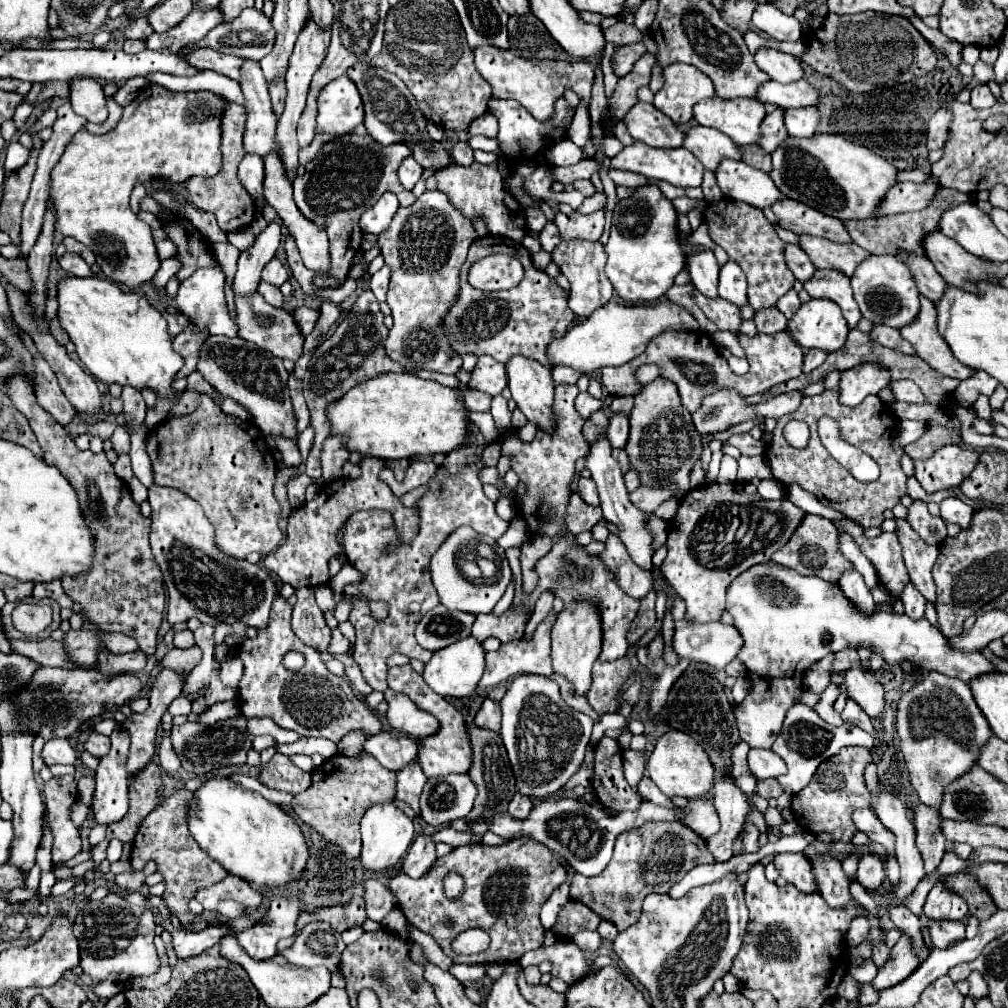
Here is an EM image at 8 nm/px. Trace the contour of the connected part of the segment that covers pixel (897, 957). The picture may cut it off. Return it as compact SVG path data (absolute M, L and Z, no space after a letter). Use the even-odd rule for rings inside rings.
M902 935L898 943L890 949L890 959L882 967L878 967L878 975L872 979L870 985L882 991L886 987L892 987L904 981L916 967L918 967L918 957L912 953L910 939Z

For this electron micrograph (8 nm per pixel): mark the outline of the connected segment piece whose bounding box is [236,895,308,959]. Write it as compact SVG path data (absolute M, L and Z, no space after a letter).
M300 895L278 897L270 903L262 921L238 933L236 939L250 957L270 959L272 955L276 955L276 943L284 937L294 935L298 915L306 911L306 907L308 905L302 901Z

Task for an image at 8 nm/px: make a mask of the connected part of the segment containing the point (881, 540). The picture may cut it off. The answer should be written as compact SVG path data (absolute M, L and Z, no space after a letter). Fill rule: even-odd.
M834 521L834 523L856 539L862 553L874 565L880 585L884 585L890 593L900 595L900 591L908 583L908 571L904 567L900 543L898 543L896 535L894 533L882 533L880 537L864 539L862 527L858 527L858 523L854 523L854 521Z

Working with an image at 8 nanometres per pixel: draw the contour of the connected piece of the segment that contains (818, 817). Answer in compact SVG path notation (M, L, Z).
M844 747L838 755L830 757L826 763L820 763L814 779L792 799L796 823L812 835L830 833L834 839L852 841L858 833L852 813L870 805L870 793L864 785L864 767L868 761L872 761L872 755L866 747Z

